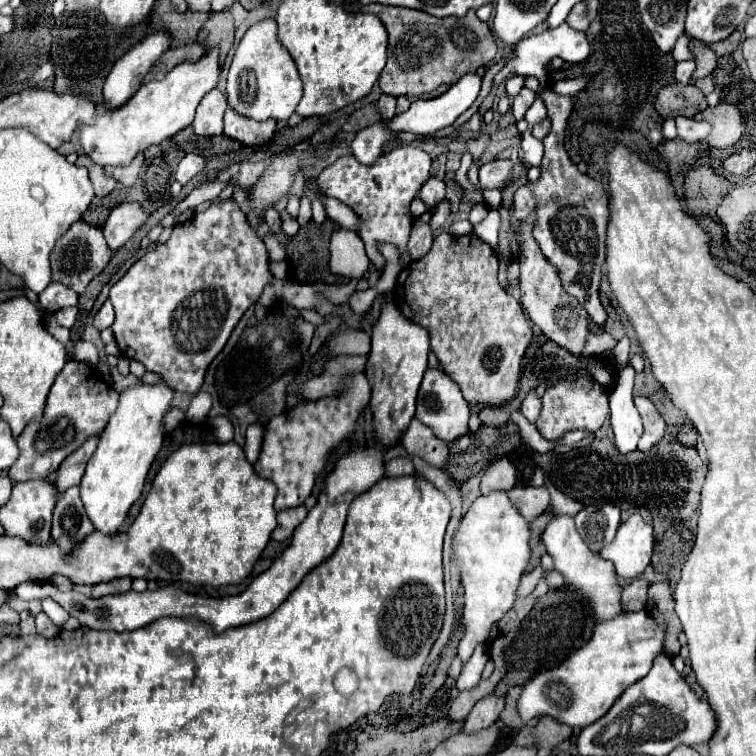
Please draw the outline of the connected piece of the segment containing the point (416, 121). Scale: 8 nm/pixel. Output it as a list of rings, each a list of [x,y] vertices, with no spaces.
[[[464,75],[458,83],[454,83],[440,97],[414,101],[406,113],[396,115],[392,121],[388,121],[388,127],[392,131],[412,131],[412,133],[434,133],[438,129],[444,129],[444,127],[452,125],[456,121],[456,117],[460,117],[464,111],[468,111],[474,105],[474,101],[480,93],[480,85],[482,85],[482,79],[478,75]]]

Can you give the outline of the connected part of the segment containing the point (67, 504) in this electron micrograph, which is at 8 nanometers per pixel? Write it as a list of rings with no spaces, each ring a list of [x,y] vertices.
[[[70,487],[54,507],[52,537],[64,551],[72,551],[92,531],[92,521],[80,501],[80,489]]]

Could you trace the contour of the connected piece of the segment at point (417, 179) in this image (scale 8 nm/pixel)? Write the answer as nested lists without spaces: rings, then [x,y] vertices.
[[[394,149],[378,157],[374,165],[364,165],[354,157],[338,159],[316,177],[318,187],[324,195],[348,205],[360,219],[360,229],[356,233],[364,241],[368,259],[372,261],[372,267],[376,271],[384,269],[384,257],[378,249],[380,243],[394,243],[396,247],[406,251],[406,243],[414,223],[410,215],[410,203],[424,181],[430,177],[430,165],[432,159],[422,149]]]

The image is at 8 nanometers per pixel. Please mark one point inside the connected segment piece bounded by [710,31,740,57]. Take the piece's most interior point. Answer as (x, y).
(726, 46)

